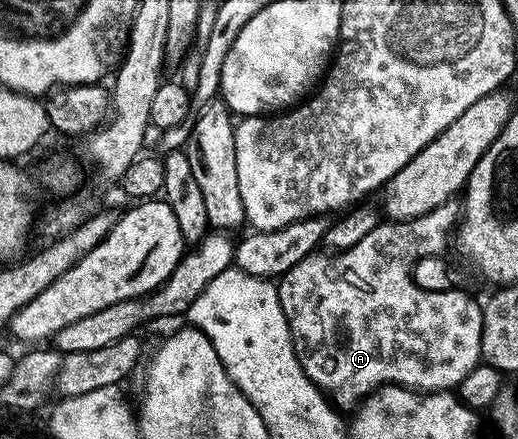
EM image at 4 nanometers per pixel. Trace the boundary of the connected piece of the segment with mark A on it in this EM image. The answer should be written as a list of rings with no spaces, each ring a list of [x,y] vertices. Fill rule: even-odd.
[[[451,200],[440,204],[440,208],[432,208],[419,218],[413,218],[407,222],[383,221],[375,230],[368,232],[360,244],[356,244],[347,250],[337,252],[315,252],[300,264],[292,267],[288,273],[282,275],[277,283],[280,304],[283,306],[284,316],[291,328],[291,335],[294,338],[296,356],[303,366],[304,372],[318,386],[319,390],[332,396],[335,407],[342,406],[357,407],[367,396],[375,390],[381,390],[383,386],[408,386],[412,390],[419,392],[450,392],[460,385],[464,376],[472,372],[482,362],[482,306],[479,303],[470,302],[466,294],[454,294],[455,292],[439,292],[437,289],[425,290],[422,286],[414,283],[414,278],[410,273],[414,270],[414,262],[421,258],[430,258],[433,254],[438,254],[446,246],[446,241],[451,241],[456,227],[460,221],[460,206],[457,201]]]

